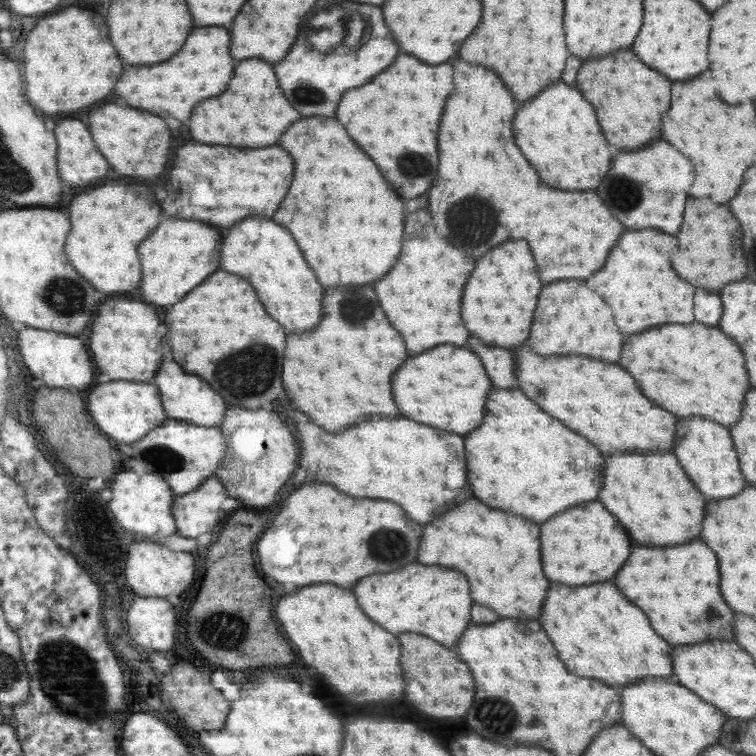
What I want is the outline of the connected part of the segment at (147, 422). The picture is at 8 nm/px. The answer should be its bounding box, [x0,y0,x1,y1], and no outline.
[86,380,169,444]

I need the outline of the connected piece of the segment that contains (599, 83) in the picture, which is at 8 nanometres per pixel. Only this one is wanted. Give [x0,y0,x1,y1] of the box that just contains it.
[576,48,672,150]

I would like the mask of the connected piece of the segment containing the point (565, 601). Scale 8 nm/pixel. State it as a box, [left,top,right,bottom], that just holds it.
[540,582,673,692]

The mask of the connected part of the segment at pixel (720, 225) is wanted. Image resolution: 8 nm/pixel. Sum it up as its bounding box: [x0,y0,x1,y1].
[674,198,746,290]

